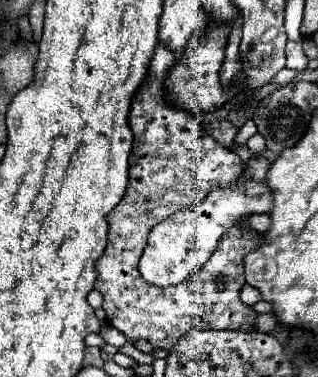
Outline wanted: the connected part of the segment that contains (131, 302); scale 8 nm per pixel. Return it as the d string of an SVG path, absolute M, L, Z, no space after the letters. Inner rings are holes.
M156 45L156 53L150 61L148 67L148 75L144 77L142 85L138 87L138 91L132 97L132 105L130 105L130 113L128 113L128 125L134 133L134 143L132 143L132 155L130 155L130 169L128 169L128 187L124 197L120 199L120 203L108 213L108 245L106 251L102 253L102 257L96 261L96 283L94 289L102 293L104 297L104 311L106 311L106 319L112 327L116 327L118 331L122 331L126 337L130 339L148 339L154 349L166 349L170 351L172 345L190 329L232 329L232 331L254 331L254 321L256 321L256 313L244 305L240 301L240 289L246 283L244 281L244 271L240 265L240 257L236 257L236 263L232 259L232 255L242 255L242 263L244 263L244 255L248 255L248 251L256 249L260 243L260 235L252 229L242 229L238 225L228 229L228 247L218 247L220 251L214 255L220 255L220 265L212 263L206 265L200 273L206 271L206 275L198 275L188 279L188 283L178 283L176 287L156 287L146 283L140 277L138 271L138 261L140 255L148 243L148 233L152 231L152 227L156 223L160 223L162 219L168 219L172 213L176 213L182 207L188 207L190 203L200 203L212 189L216 187L226 187L230 183L236 183L236 179L240 177L240 173L244 171L244 163L242 159L232 151L222 147L216 139L212 139L198 123L198 119L188 113L188 111L178 111L176 107L170 107L164 97L162 97L162 89L164 87L164 77L168 75L168 71L172 69L176 61L176 55L172 51L168 51L164 45ZM218 271L224 277L226 287L218 289Z

